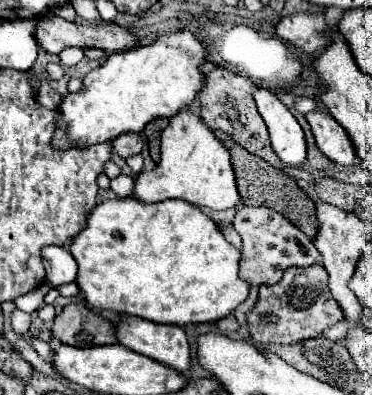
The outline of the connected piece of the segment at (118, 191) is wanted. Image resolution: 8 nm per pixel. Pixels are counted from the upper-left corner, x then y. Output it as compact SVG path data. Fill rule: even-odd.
M120 174L118 178L112 180L112 192L116 196L120 196L120 198L132 196L134 194L134 178L126 176L126 174Z

